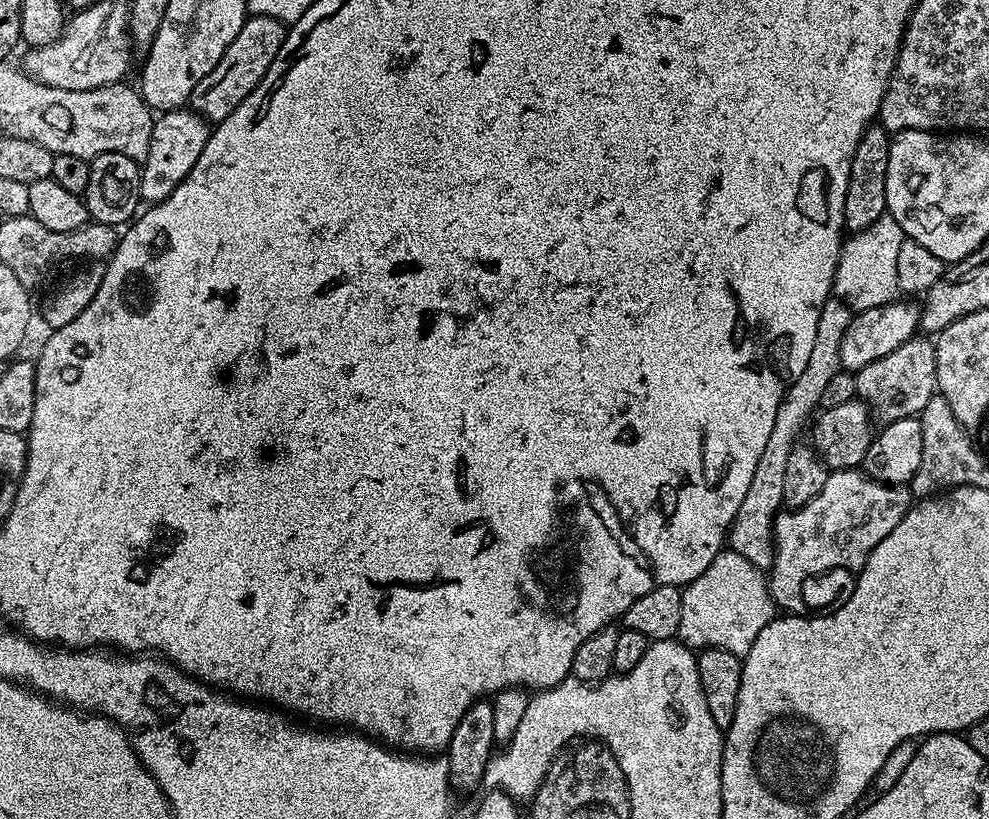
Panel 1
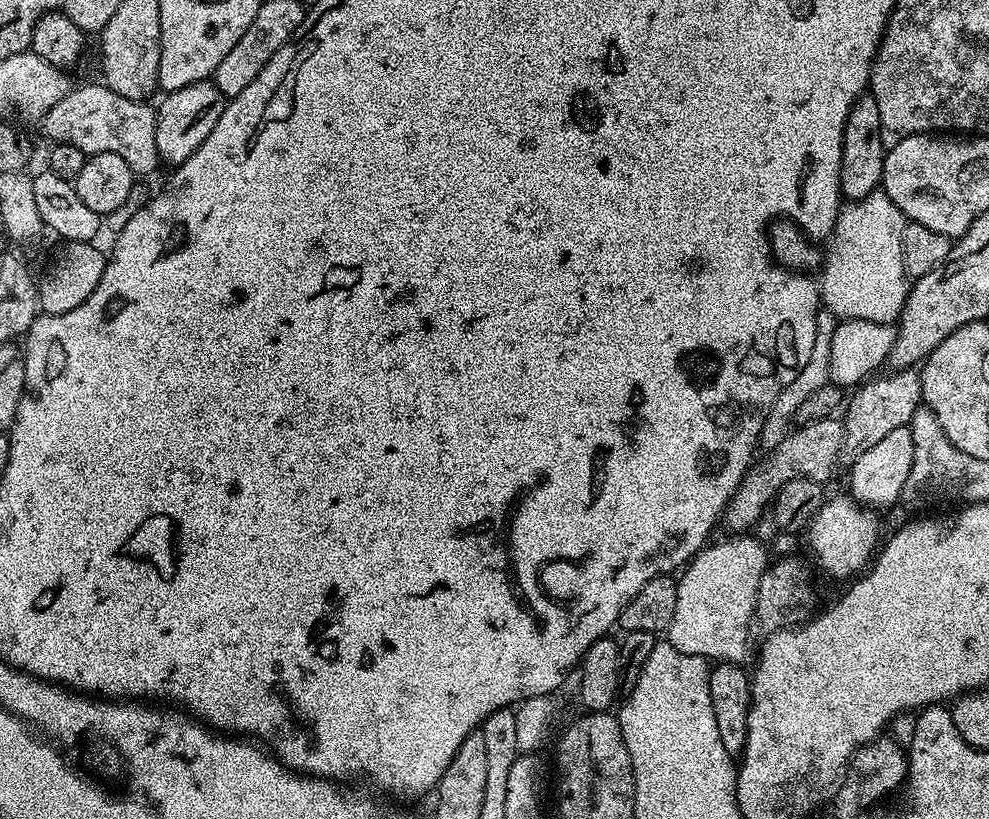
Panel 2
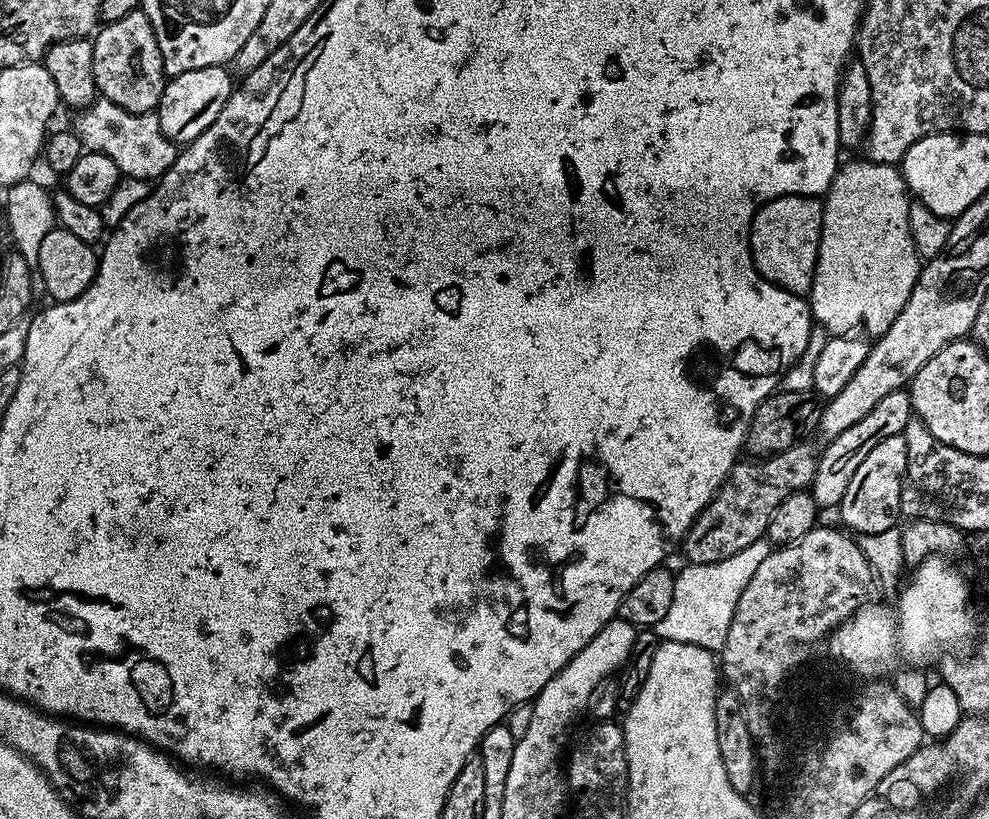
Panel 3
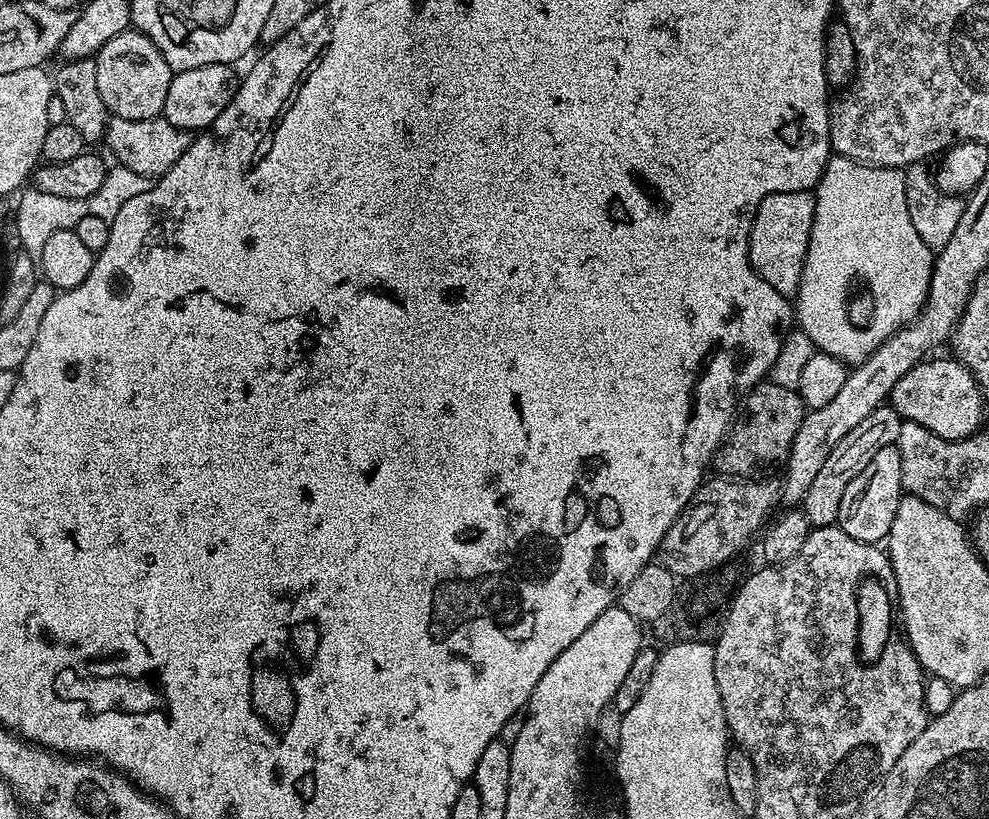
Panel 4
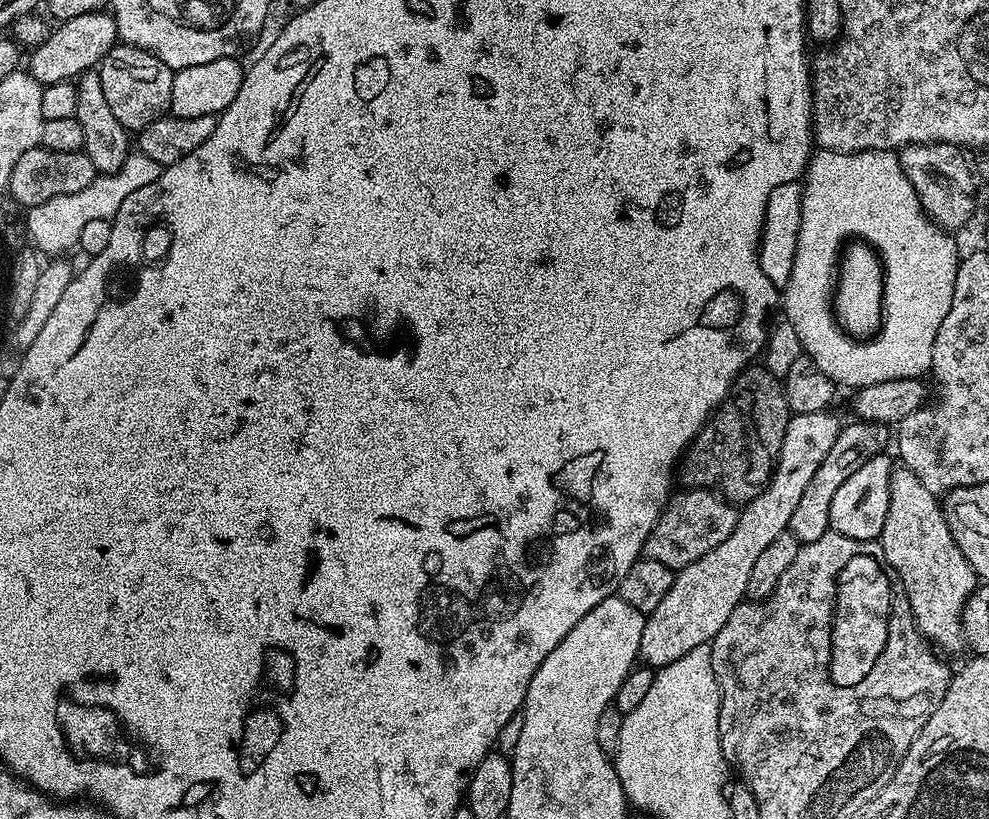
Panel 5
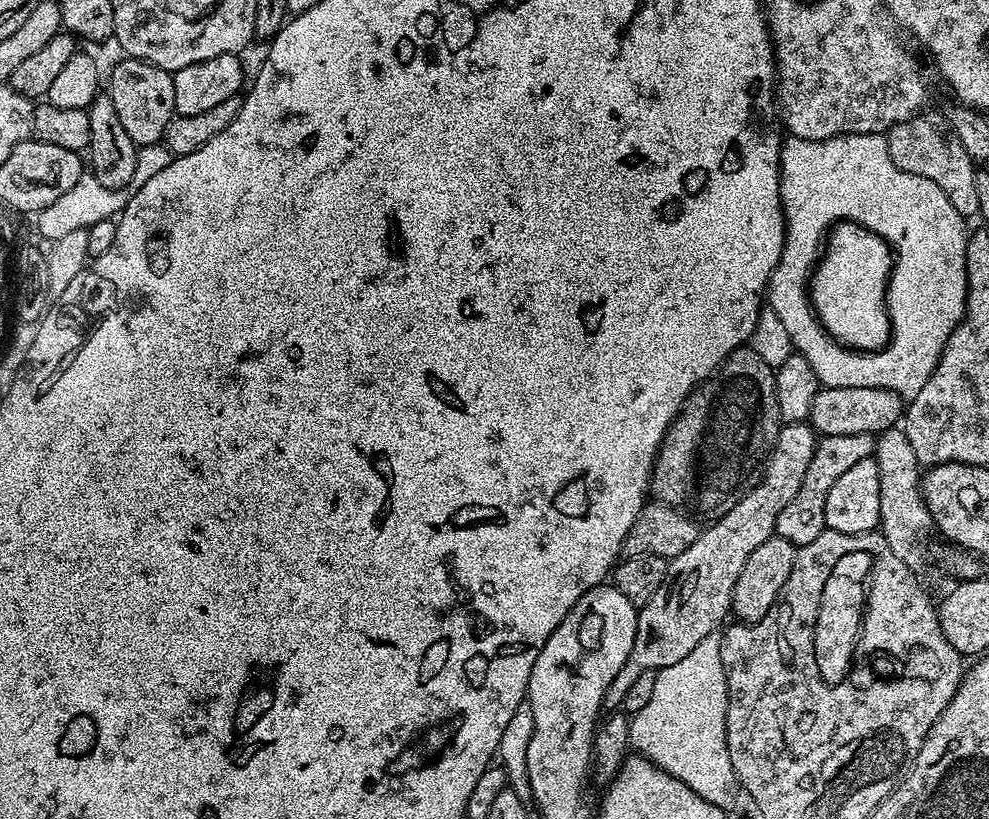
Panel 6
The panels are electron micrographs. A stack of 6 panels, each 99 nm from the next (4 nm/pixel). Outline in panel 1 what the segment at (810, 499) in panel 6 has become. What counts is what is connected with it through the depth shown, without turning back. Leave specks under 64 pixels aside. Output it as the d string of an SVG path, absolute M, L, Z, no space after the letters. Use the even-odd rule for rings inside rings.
M913 338L902 342L898 350L890 350L883 358L862 366L855 372L856 394L859 399L874 410L874 420L883 426L911 416L919 417L920 411L937 395L936 346L931 339ZM924 339L924 340L920 340Z

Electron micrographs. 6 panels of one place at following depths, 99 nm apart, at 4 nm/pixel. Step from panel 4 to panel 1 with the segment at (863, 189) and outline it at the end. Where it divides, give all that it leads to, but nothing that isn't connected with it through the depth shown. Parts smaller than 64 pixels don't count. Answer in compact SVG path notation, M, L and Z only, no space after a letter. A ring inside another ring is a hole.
M887 214L878 218L878 222L866 226L866 230L851 233L840 245L840 261L832 283L834 296L847 304L853 313L893 303L900 292L898 246L905 239L898 222Z

